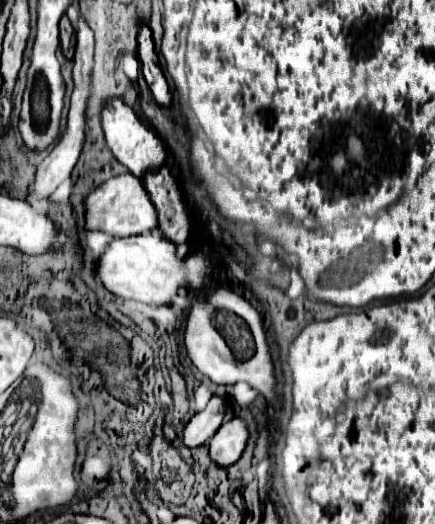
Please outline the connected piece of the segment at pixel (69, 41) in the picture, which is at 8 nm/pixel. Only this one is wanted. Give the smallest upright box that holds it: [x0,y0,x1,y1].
[60,16,76,60]

